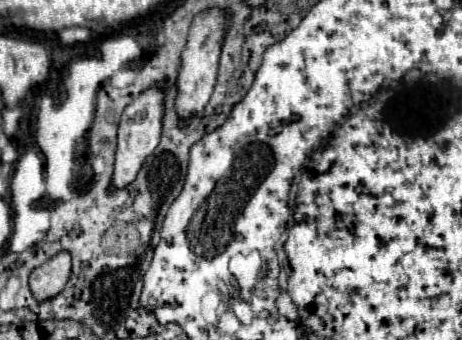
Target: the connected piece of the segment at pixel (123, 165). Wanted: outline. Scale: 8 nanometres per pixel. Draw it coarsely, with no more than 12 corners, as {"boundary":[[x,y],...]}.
{"boundary":[[162,87],[124,109],[110,189],[136,179],[162,133]]}

